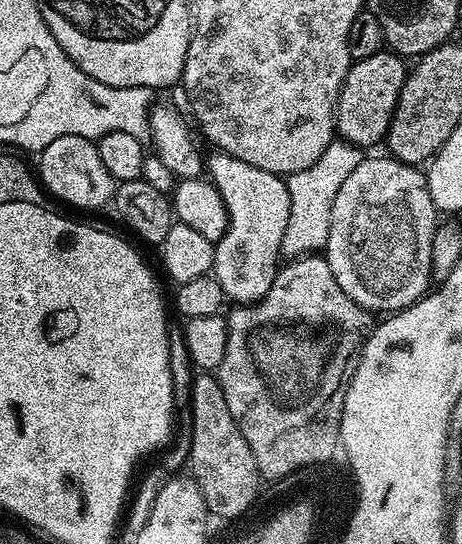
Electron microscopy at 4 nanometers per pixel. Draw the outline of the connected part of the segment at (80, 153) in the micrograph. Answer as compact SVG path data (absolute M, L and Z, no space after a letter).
M63 135L55 139L55 143L47 143L47 147L40 150L39 157L39 180L48 196L50 193L77 209L101 209L112 202L115 182L111 171L103 167L103 159L99 159L96 140L79 135Z

